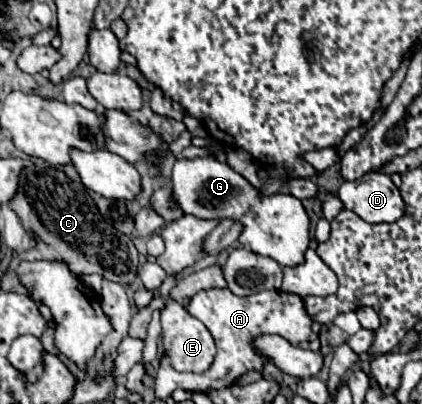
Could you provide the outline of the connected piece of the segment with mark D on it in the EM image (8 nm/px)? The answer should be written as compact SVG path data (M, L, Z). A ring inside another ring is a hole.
M369 172L353 182L343 182L337 194L343 206L365 222L397 222L405 214L405 202L387 174Z

